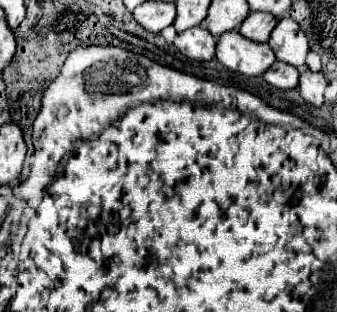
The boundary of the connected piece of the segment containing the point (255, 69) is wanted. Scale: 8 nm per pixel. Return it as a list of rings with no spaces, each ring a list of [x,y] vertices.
[[[237,29],[225,31],[217,39],[217,53],[215,57],[231,71],[239,71],[243,75],[255,77],[267,71],[275,61],[275,55],[269,43],[257,43],[243,37]]]

